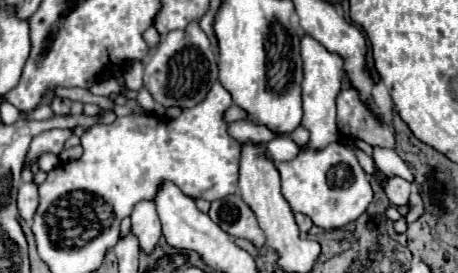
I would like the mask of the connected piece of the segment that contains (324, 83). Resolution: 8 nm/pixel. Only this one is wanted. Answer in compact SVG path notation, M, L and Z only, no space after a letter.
M306 34L302 38L302 60L304 60L304 82L302 82L304 118L302 118L302 126L306 126L310 130L308 146L318 150L340 138L338 128L336 128L336 96L342 90L344 62L342 62L342 58L338 58L338 54L330 54L330 50L326 50L318 40L310 38L310 34Z

